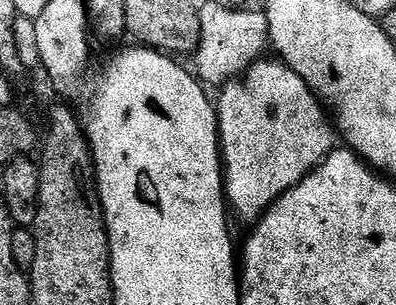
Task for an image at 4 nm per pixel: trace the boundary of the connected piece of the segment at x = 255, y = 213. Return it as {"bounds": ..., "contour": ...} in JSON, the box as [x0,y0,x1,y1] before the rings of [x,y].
{"bounds":[216,59,336,223],"contour":[[[259,59],[254,64],[242,72],[237,77],[232,77],[230,81],[221,86],[222,94],[216,97],[216,108],[218,110],[218,136],[220,138],[220,152],[222,155],[222,164],[224,166],[224,192],[229,208],[234,209],[249,223],[257,222],[258,218],[270,210],[272,203],[276,199],[280,199],[280,195],[284,195],[292,187],[296,187],[296,183],[300,183],[300,179],[304,179],[316,166],[322,164],[326,160],[329,153],[333,153],[336,148],[336,129],[332,124],[332,117],[324,108],[318,96],[308,87],[308,83],[304,83],[304,79],[300,79],[300,75],[296,75],[296,71],[292,71],[281,60],[266,61],[267,59]]]}

